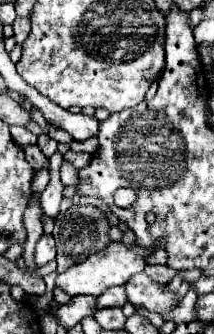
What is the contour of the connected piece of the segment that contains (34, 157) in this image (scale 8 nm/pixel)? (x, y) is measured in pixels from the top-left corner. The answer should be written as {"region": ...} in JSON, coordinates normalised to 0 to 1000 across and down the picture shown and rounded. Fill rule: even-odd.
{"region":[[[121,434],[112,458],[121,458],[121,482],[159,500],[159,512],[178,512],[196,500],[224,500],[224,476],[196,464],[178,434]]]}

